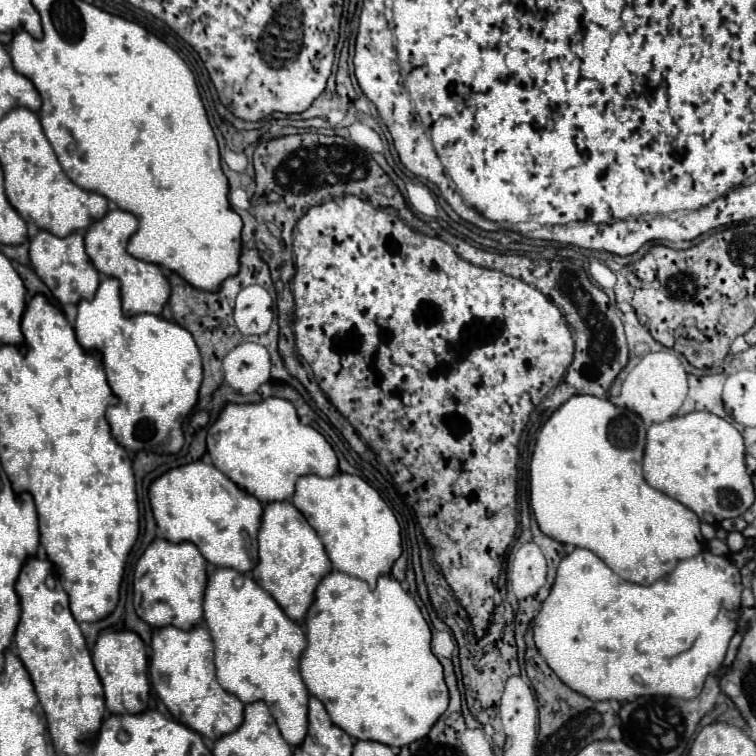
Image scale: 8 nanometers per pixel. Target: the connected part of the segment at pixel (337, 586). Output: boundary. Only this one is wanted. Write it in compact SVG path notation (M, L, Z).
M331 572L329 576L325 576L325 580L319 584L317 592L315 592L315 602L309 608L307 614L307 650L301 656L301 676L303 682L309 690L311 696L319 698L325 706L325 710L329 712L331 720L343 730L347 732L351 738L355 740L373 740L373 742L383 742L385 746L393 746L393 748L403 748L415 740L421 740L429 734L429 730L433 728L433 724L439 720L439 716L447 710L449 706L449 690L447 684L443 680L443 666L439 664L439 660L435 658L435 654L431 652L431 628L425 622L419 606L415 604L415 600L401 588L401 584L393 578L393 576L381 576L377 582L375 590L369 590L365 580L341 574L341 572Z

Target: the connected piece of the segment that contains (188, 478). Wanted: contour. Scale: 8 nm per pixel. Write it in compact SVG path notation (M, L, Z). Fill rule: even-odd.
M197 460L169 470L151 484L149 500L157 526L169 542L189 540L215 568L233 568L245 574L255 566L255 542L261 528L263 504L237 488L213 464Z

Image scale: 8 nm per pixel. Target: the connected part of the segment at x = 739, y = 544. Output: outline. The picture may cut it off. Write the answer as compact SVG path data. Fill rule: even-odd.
M730 532L727 536L727 545L731 552L741 552L745 548L745 536L741 532Z

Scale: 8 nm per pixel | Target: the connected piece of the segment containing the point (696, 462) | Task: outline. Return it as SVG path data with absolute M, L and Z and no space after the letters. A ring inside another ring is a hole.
M691 412L651 424L647 428L643 474L649 486L679 500L709 524L743 516L755 498L745 466L743 436L733 424L711 412Z

